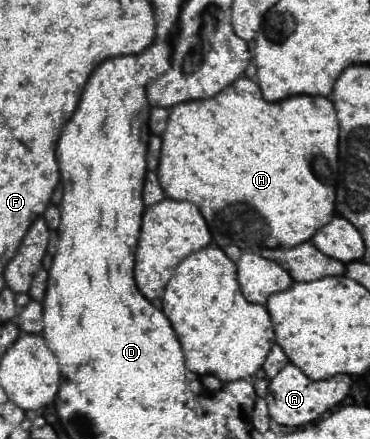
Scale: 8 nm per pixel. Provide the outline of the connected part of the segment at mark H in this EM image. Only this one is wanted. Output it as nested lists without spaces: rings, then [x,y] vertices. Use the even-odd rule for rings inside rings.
[[[240,76],[234,84],[230,84],[228,88],[224,88],[222,92],[218,92],[212,98],[204,98],[204,100],[190,100],[190,102],[182,102],[170,108],[168,124],[162,138],[161,154],[158,164],[158,182],[160,188],[174,200],[190,200],[192,204],[198,206],[198,210],[202,212],[208,230],[212,234],[212,240],[218,248],[224,248],[228,244],[238,246],[240,250],[248,250],[248,252],[256,252],[260,248],[272,248],[274,244],[278,246],[296,246],[304,240],[308,240],[314,230],[322,228],[322,224],[328,224],[328,220],[332,218],[332,202],[330,202],[330,190],[328,190],[328,168],[338,163],[338,142],[340,128],[338,128],[338,120],[336,120],[336,112],[334,106],[328,98],[324,96],[292,96],[280,102],[268,102],[256,94],[260,88],[246,76]],[[256,212],[264,218],[264,220],[256,220]]]

